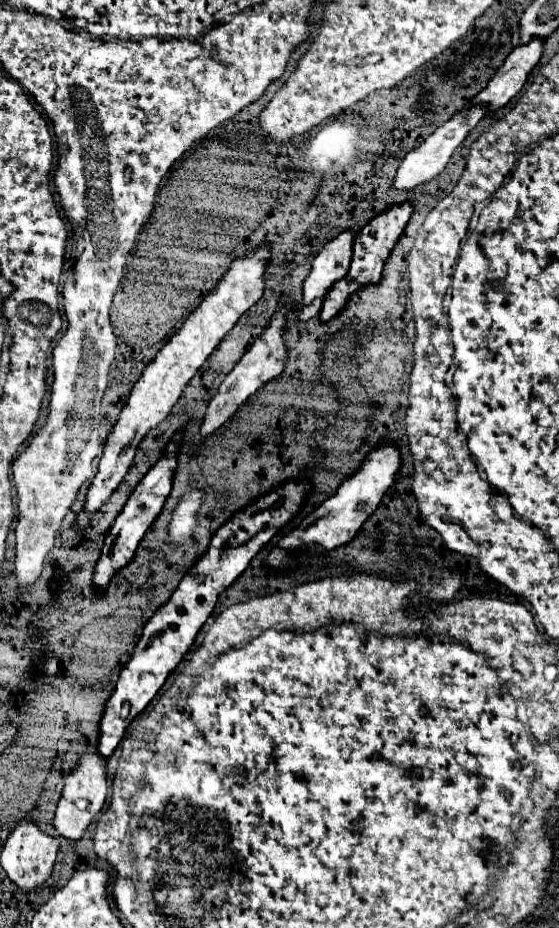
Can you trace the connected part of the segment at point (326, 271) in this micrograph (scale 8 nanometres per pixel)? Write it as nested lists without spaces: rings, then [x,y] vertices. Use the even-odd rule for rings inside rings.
[[[356,229],[342,231],[338,237],[330,239],[312,261],[312,273],[304,281],[304,303],[302,309],[296,309],[296,315],[302,321],[320,313],[330,287],[348,273],[356,233]]]

